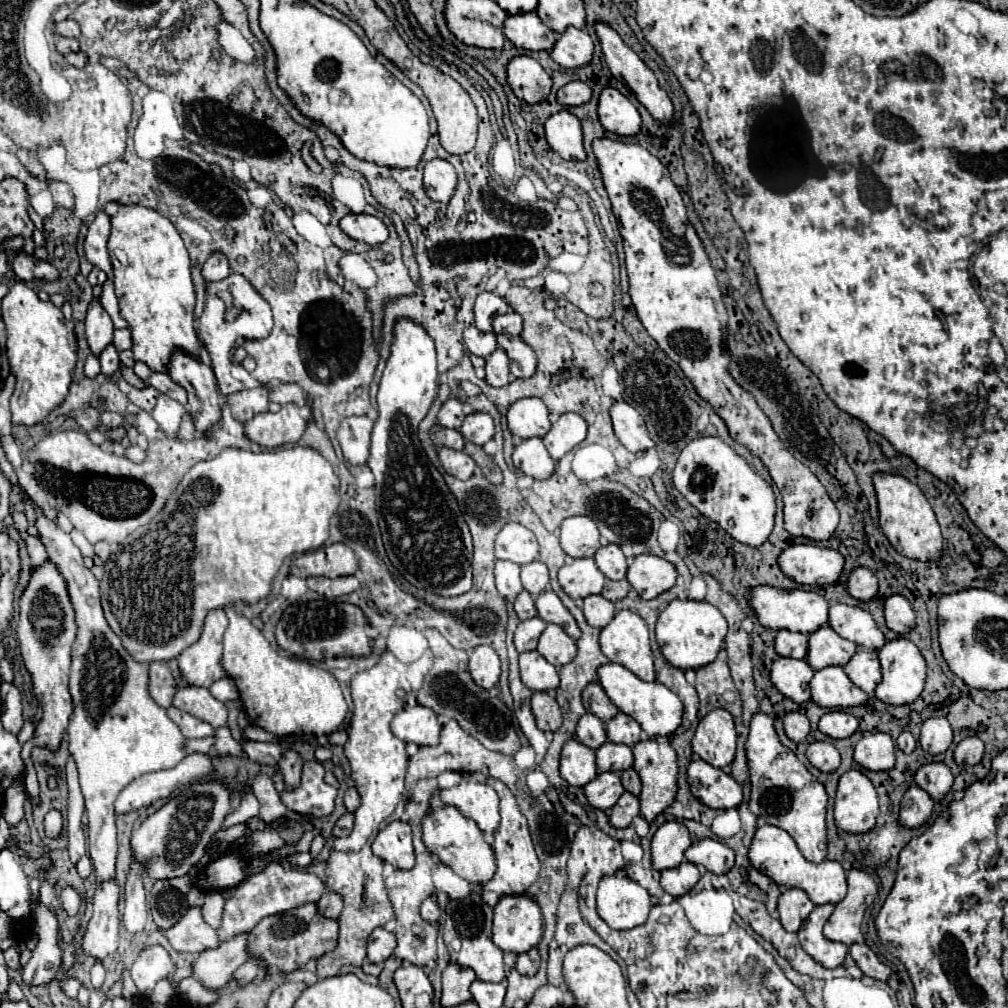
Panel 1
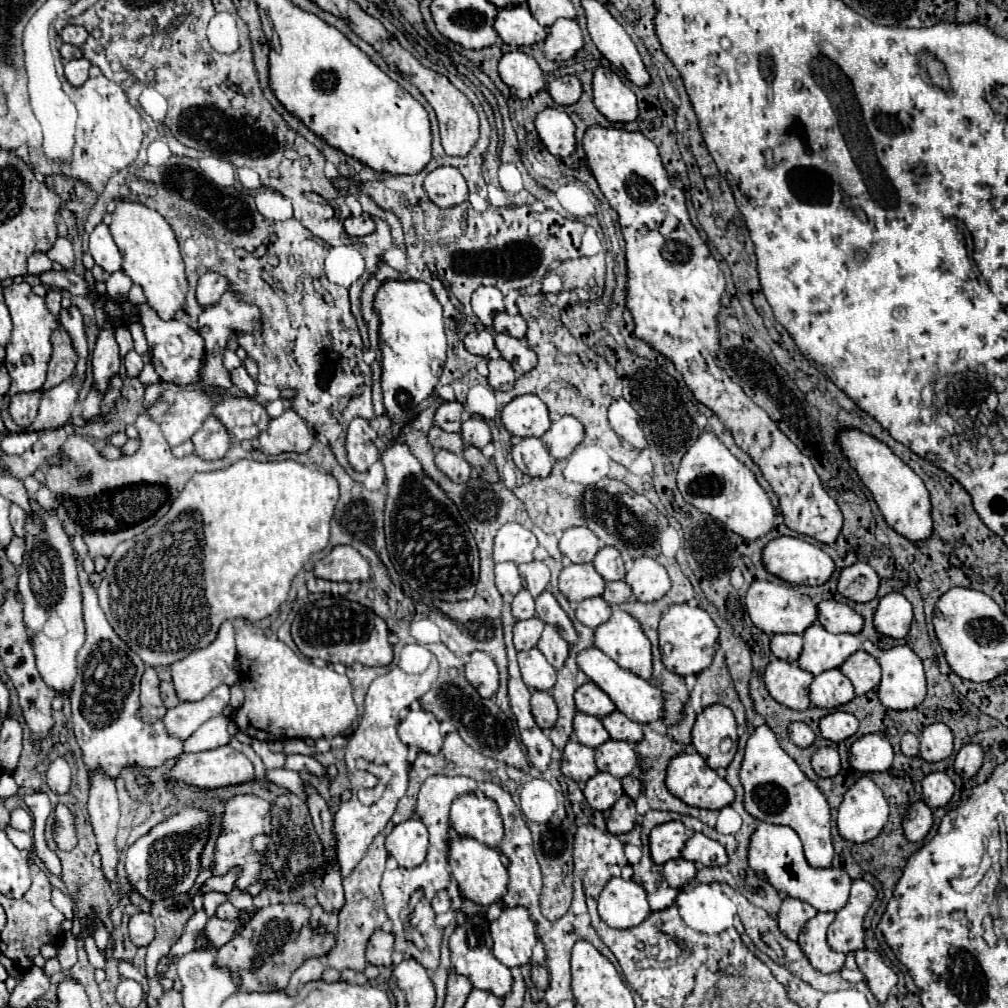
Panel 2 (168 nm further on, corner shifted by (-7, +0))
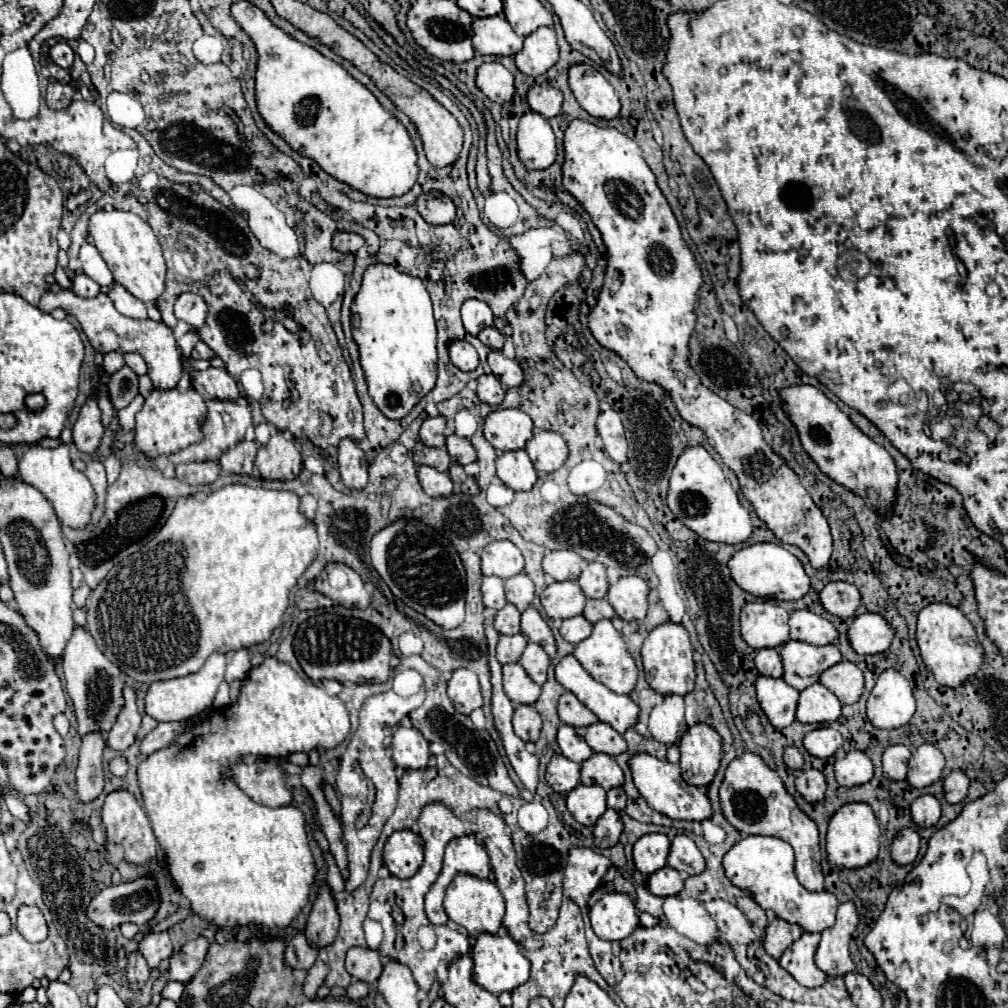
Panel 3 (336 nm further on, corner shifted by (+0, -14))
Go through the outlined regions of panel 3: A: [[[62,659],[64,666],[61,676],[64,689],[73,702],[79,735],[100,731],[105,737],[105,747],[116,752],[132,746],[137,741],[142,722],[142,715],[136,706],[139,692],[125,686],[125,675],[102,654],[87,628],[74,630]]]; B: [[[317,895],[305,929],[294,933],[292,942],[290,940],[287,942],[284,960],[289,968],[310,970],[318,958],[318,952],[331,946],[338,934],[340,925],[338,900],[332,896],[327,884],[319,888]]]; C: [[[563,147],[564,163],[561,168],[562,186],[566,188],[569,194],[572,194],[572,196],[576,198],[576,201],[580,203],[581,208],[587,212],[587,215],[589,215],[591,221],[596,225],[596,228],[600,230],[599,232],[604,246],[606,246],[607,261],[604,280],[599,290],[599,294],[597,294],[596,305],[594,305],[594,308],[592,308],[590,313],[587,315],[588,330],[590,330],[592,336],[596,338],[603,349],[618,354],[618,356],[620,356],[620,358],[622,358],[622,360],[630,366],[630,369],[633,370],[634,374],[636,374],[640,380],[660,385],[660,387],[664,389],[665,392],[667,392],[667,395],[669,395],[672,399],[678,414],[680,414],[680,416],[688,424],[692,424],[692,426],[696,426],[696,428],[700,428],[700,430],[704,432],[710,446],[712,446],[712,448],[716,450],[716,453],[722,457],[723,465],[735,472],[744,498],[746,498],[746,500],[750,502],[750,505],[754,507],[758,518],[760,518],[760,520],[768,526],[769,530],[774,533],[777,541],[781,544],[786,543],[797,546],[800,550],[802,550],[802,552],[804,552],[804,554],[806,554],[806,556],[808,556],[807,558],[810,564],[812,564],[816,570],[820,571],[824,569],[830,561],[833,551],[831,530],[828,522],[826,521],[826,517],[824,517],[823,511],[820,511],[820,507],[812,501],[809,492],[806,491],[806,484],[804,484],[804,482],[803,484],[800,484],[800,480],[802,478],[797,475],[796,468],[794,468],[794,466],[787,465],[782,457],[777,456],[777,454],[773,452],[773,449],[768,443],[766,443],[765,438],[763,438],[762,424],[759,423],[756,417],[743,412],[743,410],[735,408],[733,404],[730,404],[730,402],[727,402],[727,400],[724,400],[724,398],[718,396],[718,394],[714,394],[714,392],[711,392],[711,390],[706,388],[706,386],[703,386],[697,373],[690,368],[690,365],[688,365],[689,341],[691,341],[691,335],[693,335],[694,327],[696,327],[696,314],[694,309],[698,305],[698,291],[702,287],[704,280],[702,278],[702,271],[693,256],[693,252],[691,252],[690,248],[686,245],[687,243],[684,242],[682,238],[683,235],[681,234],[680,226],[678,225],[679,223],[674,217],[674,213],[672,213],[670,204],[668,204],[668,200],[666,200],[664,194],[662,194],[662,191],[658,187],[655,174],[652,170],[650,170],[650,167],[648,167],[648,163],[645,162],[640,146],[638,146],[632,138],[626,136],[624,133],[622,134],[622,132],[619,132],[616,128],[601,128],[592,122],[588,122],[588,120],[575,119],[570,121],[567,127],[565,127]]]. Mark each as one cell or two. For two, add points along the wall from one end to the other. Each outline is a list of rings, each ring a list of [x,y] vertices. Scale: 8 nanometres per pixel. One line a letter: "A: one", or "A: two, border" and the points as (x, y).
A: two, border (125, 686), (121, 690), (123, 703), (106, 737)
B: two, border (303, 931), (305, 939), (318, 951)
C: one

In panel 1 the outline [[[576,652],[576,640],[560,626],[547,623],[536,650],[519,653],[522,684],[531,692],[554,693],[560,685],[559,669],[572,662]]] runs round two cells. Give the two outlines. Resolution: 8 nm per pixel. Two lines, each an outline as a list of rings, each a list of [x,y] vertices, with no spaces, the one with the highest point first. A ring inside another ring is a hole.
[[[547,623],[546,629],[539,635],[536,650],[552,666],[560,669],[574,659],[576,640],[568,636],[560,626]]]
[[[537,650],[519,653],[522,684],[531,692],[554,693],[560,685],[559,669],[545,660]]]

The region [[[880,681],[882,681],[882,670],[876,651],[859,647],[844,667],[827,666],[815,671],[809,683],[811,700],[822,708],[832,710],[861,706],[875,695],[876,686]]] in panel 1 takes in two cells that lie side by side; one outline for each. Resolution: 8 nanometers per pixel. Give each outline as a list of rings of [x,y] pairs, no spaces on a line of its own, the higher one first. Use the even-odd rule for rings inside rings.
[[[859,647],[843,668],[854,686],[870,697],[875,695],[876,686],[882,681],[882,670],[876,651]]]
[[[827,666],[827,668],[815,671],[813,678],[810,680],[809,687],[811,700],[822,708],[830,708],[832,710],[844,710],[851,706],[861,706],[861,704],[866,704],[870,698],[869,694],[854,686],[854,683],[848,678],[842,666]]]

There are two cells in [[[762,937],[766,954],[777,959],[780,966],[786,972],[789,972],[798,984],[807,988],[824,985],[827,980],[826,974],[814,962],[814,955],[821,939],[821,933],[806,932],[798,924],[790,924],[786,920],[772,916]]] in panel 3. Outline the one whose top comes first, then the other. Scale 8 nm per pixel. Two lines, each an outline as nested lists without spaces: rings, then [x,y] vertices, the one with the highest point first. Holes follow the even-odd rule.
[[[772,916],[762,934],[764,951],[772,958],[779,959],[803,932],[804,929],[798,924],[790,924],[786,920]]]
[[[804,931],[777,959],[780,966],[789,972],[798,984],[807,988],[822,986],[827,980],[826,974],[814,962],[820,939],[821,933]]]

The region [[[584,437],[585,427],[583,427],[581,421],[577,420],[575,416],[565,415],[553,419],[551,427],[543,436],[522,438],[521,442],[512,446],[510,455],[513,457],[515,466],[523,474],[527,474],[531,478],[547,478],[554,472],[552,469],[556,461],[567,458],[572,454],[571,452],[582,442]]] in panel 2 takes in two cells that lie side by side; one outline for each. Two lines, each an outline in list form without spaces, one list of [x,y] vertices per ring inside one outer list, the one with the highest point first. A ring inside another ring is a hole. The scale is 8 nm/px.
[[[575,416],[553,419],[549,430],[540,437],[541,443],[555,461],[567,458],[585,437],[585,427]]]
[[[540,437],[522,438],[521,442],[512,446],[510,455],[515,466],[531,478],[547,478],[554,472],[552,469],[556,461],[541,443]]]

